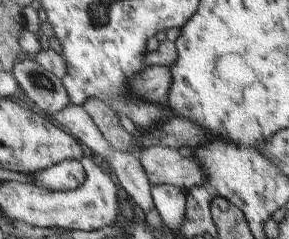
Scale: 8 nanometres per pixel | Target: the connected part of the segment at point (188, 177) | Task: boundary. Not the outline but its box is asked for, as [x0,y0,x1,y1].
[140,147,206,193]

